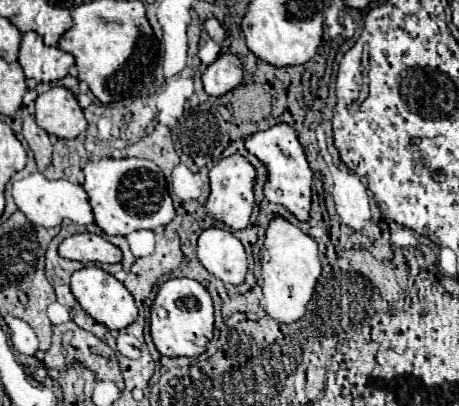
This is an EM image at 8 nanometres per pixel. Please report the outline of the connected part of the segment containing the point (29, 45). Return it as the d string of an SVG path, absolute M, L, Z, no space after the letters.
M25 33L19 49L19 65L23 67L27 79L35 79L37 83L53 83L69 73L75 59L59 47L43 45L37 33Z

